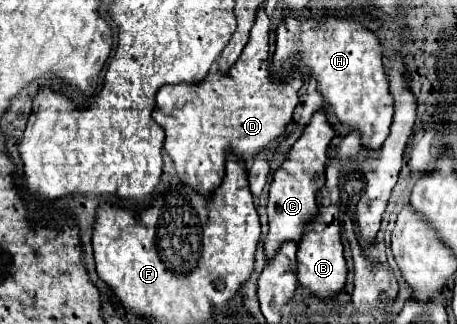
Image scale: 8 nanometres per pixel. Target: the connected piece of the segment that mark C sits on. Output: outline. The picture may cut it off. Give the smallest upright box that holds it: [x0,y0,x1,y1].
[264,112,334,260]

